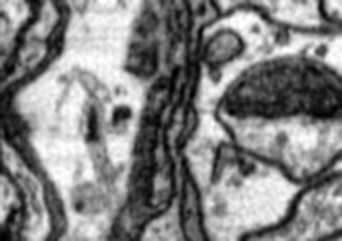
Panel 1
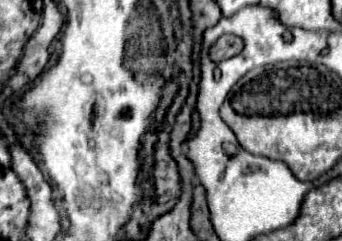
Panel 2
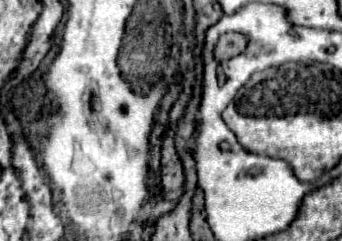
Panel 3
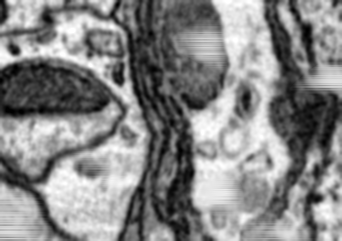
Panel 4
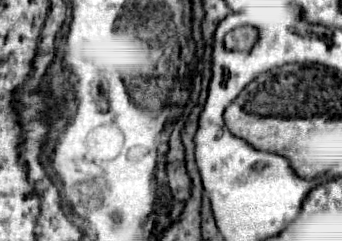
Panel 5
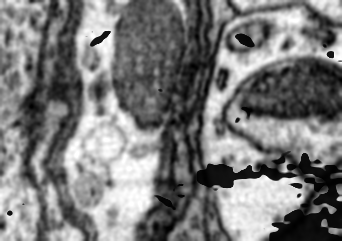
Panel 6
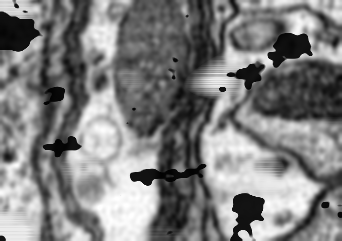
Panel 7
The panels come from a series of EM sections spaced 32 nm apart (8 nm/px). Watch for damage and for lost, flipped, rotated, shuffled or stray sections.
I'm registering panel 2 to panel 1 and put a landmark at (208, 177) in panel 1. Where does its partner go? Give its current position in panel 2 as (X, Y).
(213, 177)

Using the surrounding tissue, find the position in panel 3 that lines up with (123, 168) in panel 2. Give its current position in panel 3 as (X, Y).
(127, 165)

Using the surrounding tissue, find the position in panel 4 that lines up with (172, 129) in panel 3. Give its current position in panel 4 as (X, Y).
(173, 124)

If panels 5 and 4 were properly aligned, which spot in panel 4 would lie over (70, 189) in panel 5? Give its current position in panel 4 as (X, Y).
(269, 188)

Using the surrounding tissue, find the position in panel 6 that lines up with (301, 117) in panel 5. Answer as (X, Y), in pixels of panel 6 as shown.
(297, 115)

